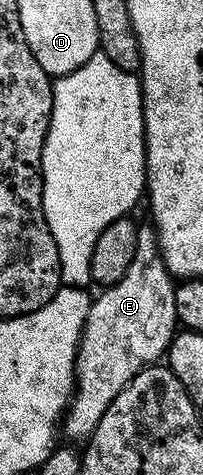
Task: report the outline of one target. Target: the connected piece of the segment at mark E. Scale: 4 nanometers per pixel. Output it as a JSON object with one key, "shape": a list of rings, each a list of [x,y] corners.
{"shape":[[[140,225],[137,234],[137,249],[133,256],[132,264],[125,272],[125,276],[117,284],[104,287],[94,297],[90,310],[86,316],[86,324],[83,326],[83,334],[80,338],[79,349],[75,357],[76,387],[73,397],[68,403],[68,409],[64,415],[61,430],[70,437],[70,441],[88,439],[92,431],[101,420],[101,416],[108,410],[109,404],[116,399],[133,376],[153,363],[156,363],[170,349],[171,342],[178,329],[176,316],[176,281],[168,272],[164,258],[160,254],[158,235],[152,225]]]}

